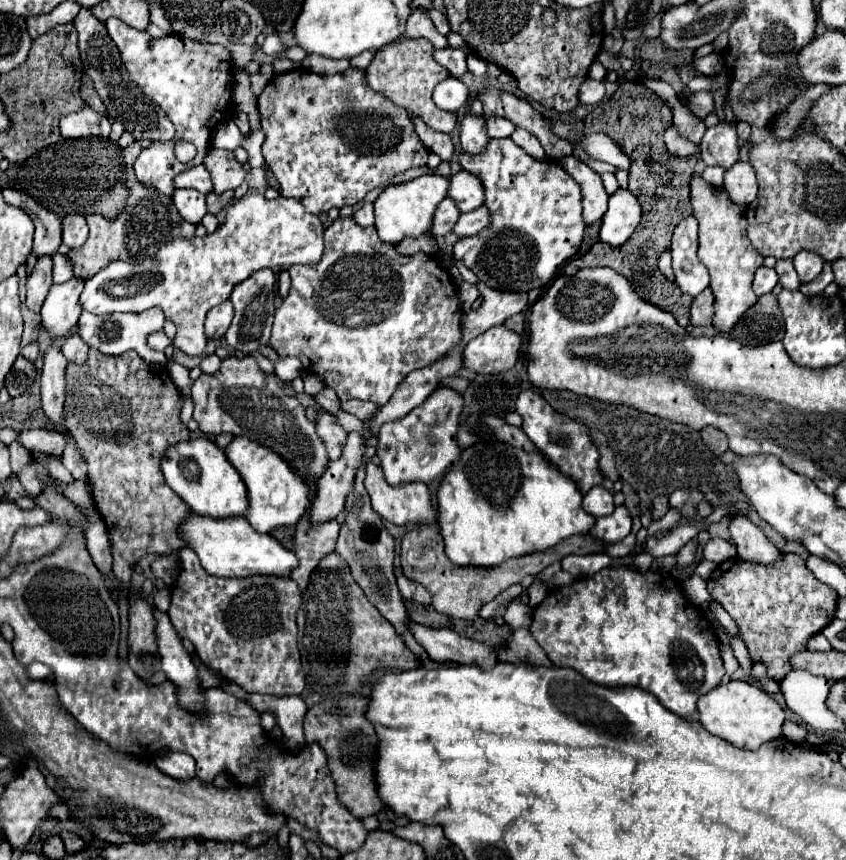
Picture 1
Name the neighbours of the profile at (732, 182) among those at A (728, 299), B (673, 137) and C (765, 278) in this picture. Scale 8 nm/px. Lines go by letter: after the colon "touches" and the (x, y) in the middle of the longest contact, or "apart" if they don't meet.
A: touches (731, 200)
B: apart
C: apart

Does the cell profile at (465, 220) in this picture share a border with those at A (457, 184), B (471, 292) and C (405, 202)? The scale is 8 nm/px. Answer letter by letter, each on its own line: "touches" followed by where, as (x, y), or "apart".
A: touches (472, 210)
B: apart
C: apart

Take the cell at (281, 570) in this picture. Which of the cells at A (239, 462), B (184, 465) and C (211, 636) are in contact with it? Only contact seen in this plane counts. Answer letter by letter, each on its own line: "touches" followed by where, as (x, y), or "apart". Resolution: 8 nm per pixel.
A: touches (254, 527)
B: touches (214, 517)
C: touches (229, 577)

